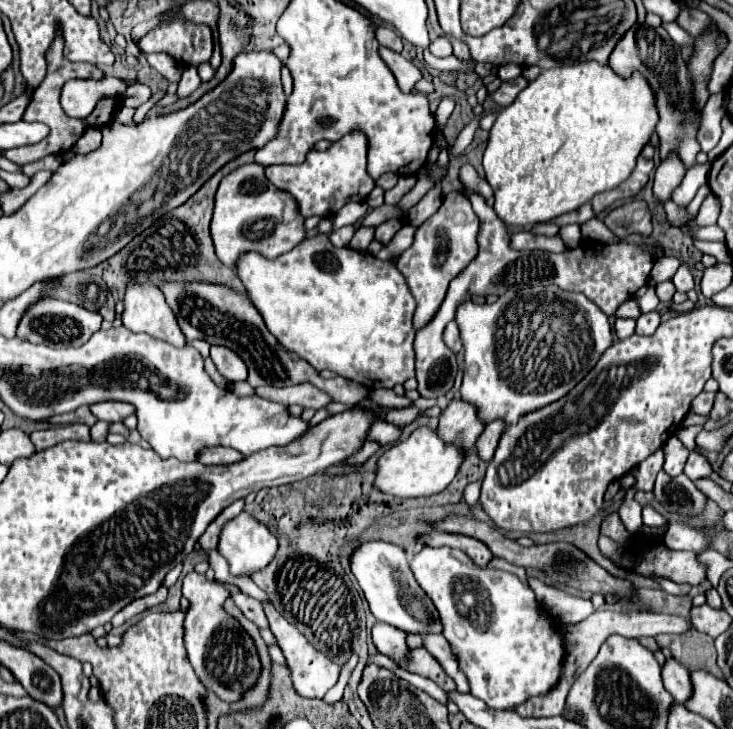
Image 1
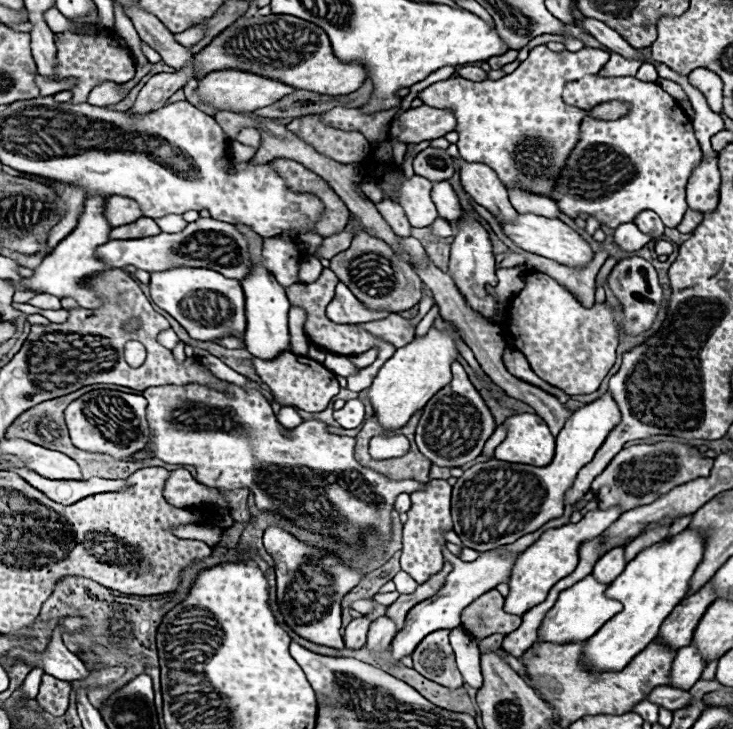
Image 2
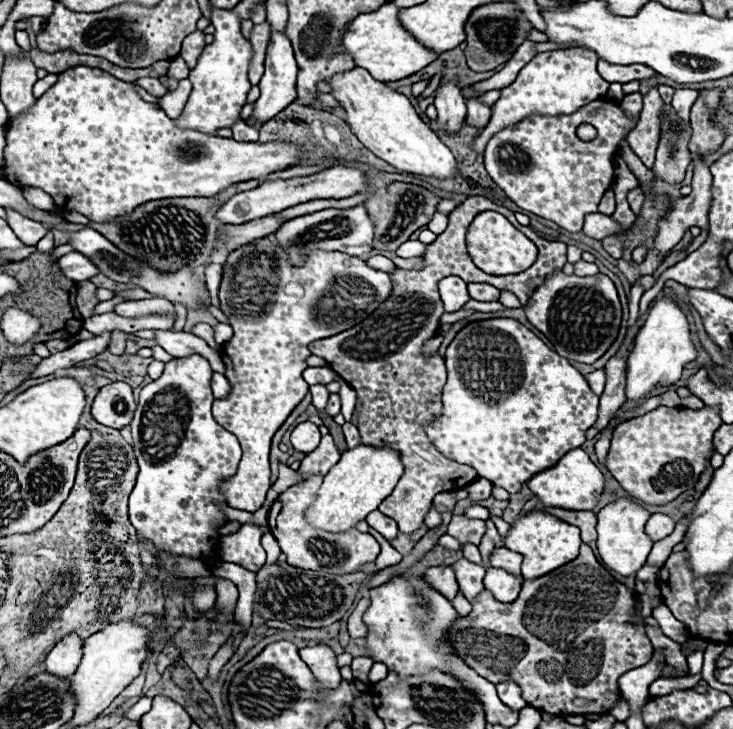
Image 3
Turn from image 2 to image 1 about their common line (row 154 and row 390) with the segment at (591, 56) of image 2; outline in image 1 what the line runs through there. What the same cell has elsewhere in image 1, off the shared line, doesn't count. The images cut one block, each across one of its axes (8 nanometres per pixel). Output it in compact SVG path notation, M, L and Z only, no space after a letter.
M540 286L530 292L506 292L494 304L476 304L466 300L458 306L456 324L460 328L464 344L464 382L460 396L472 402L480 418L488 424L490 420L504 420L514 424L524 412L542 408L552 400L562 398L570 388L574 388L598 362L606 348L612 346L612 330L608 316L594 306L584 294L568 292L558 286Z

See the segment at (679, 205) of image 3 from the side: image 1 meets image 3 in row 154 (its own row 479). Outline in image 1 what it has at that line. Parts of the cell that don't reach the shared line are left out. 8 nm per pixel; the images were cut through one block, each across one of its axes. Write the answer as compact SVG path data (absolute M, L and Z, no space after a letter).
M690 452L690 458L688 458L686 468L684 468L684 474L688 478L692 478L692 480L708 478L712 474L712 466L710 466L710 462L704 456L700 456L696 452Z

